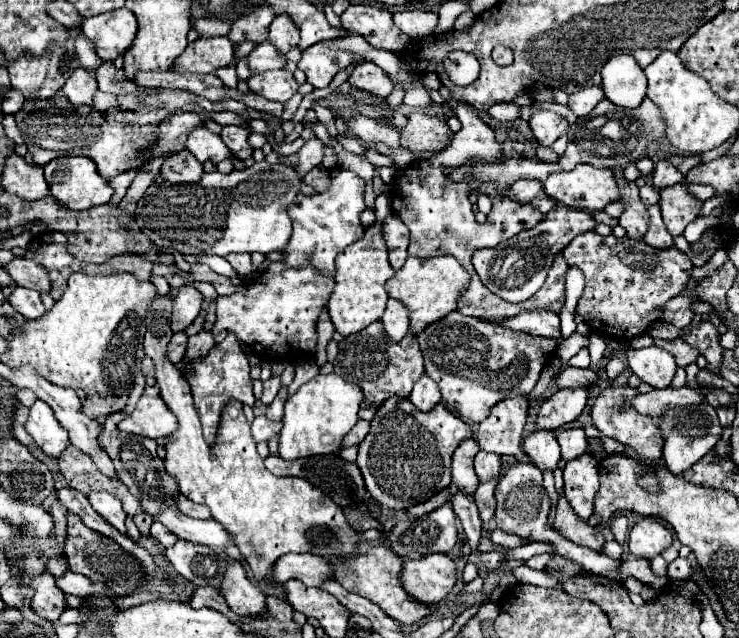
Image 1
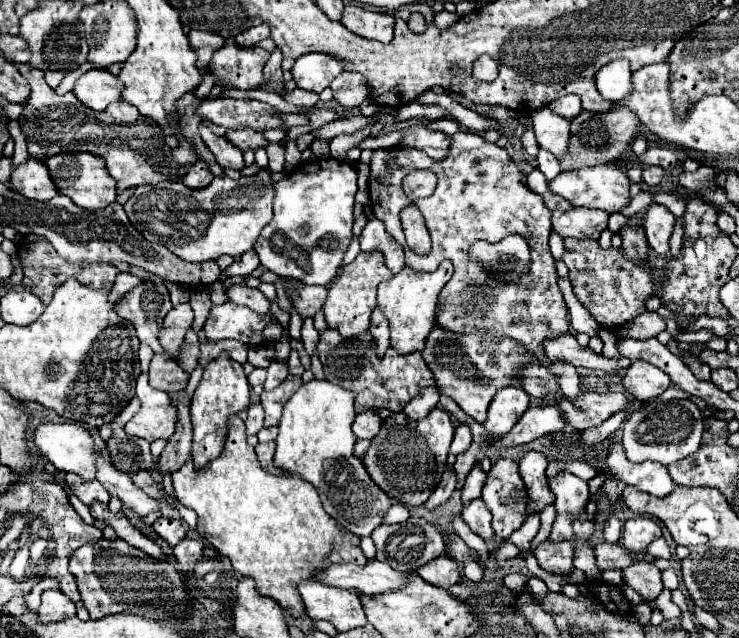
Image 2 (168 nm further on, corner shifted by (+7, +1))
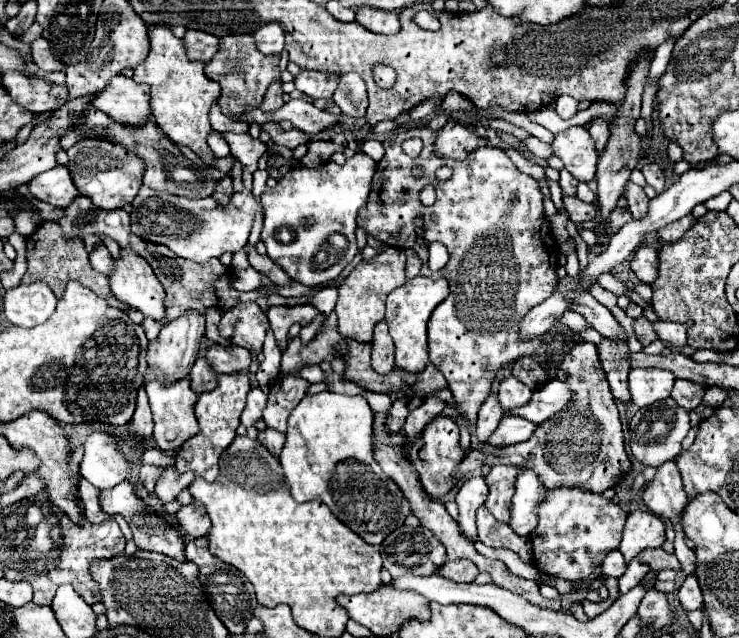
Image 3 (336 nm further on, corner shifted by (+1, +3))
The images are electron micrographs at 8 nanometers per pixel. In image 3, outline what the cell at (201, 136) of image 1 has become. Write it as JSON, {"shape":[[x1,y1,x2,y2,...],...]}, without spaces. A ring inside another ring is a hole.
{"shape":[[224,133,224,139,228,141,230,149,232,149,232,157,236,157,246,171,254,173,258,169,258,161,260,157,268,151,266,143,262,143,260,139,254,139,252,135,236,135,236,133]]}

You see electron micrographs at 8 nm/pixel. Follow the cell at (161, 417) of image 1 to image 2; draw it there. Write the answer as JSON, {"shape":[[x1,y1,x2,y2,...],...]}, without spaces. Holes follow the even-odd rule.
{"shape":[[140,375,136,383,136,397,140,399,142,407,126,423,124,431,148,441,172,437,176,425,176,409,172,407,168,393,150,387,148,375]]}

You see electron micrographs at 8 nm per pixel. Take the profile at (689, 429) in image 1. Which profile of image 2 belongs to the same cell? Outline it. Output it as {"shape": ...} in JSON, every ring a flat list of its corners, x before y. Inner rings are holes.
{"shape":[[670,399,652,403,628,417,624,423,624,449,626,457,632,463,642,463,646,459,658,461,664,467,686,459,702,445,702,433,706,427,706,419,700,407,690,399]]}

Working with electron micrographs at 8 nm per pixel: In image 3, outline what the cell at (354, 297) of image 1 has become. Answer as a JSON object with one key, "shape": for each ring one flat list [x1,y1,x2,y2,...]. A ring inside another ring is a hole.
{"shape":[[388,247,384,253,376,255,370,261,360,261,352,269,348,279,338,287,340,297,336,303,336,313,338,313,338,331,342,337,356,339,362,343,372,341,374,325,384,319,384,305,386,305,388,293,406,283,404,267,406,267,404,251,400,249,400,253,398,253,398,249]]}

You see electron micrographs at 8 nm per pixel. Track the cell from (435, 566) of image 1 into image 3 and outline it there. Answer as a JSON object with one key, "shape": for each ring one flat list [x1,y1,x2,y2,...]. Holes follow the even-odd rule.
{"shape":[[456,559,456,561,446,561,446,565,442,565,438,569,438,575,452,579,456,583,472,583,478,575,478,567,468,561,468,559]]}

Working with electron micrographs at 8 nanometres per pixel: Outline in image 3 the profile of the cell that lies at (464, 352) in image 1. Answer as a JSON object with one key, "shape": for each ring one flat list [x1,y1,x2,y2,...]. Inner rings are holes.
{"shape":[[488,395,488,399,482,403,478,411,478,423,476,423,476,437,480,443,486,443,488,437,494,433,502,419,502,407,498,403,498,397]]}

